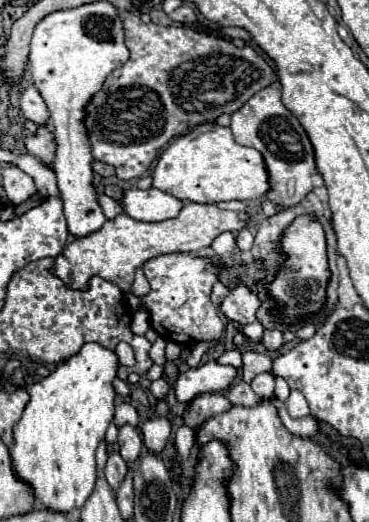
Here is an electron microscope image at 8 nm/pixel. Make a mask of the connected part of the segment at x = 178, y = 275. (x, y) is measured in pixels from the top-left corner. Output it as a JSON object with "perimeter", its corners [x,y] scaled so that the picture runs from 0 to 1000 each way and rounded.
{"perimeter":[[[444,487],[412,494],[390,506],[390,525],[407,540],[407,559],[385,571],[363,563],[336,563],[336,579],[374,594],[396,590],[407,602],[407,625],[455,655],[515,659],[542,651],[591,651],[607,636],[607,617],[591,594],[569,579],[575,548],[596,536],[596,494],[520,490],[520,487]]]}

